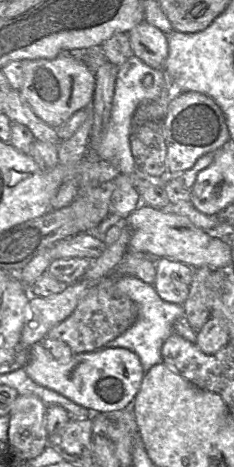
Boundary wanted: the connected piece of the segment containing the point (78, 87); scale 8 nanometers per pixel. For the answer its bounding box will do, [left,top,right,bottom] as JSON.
[20,53,95,128]

